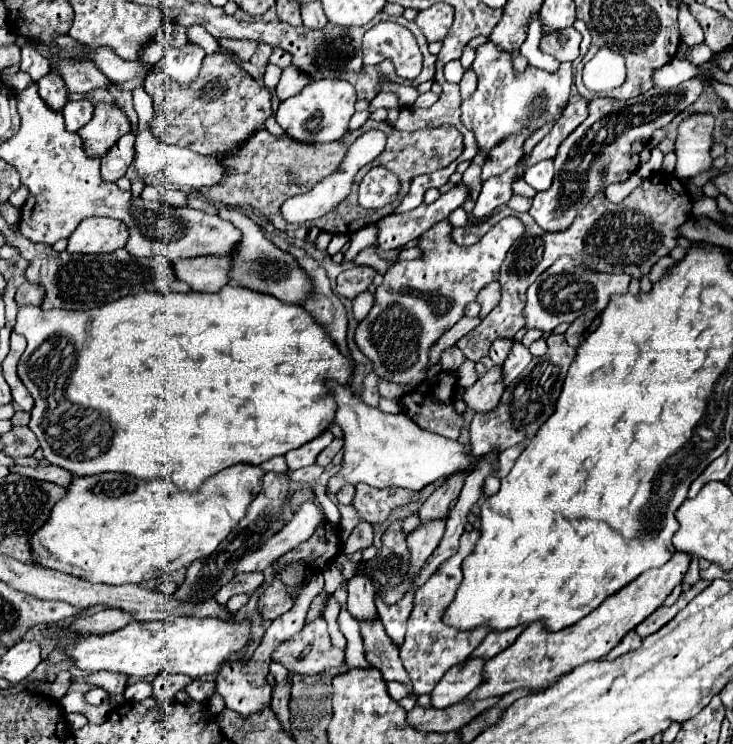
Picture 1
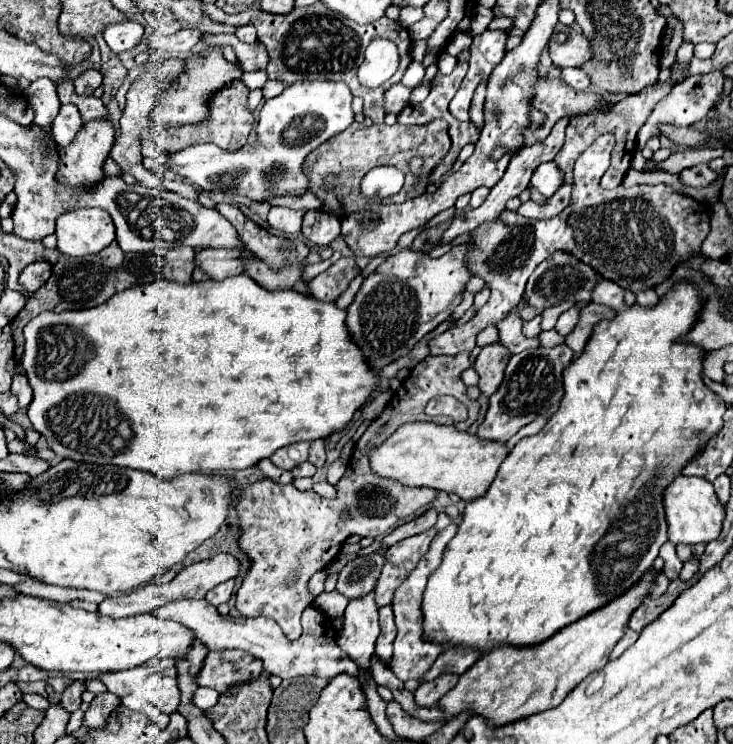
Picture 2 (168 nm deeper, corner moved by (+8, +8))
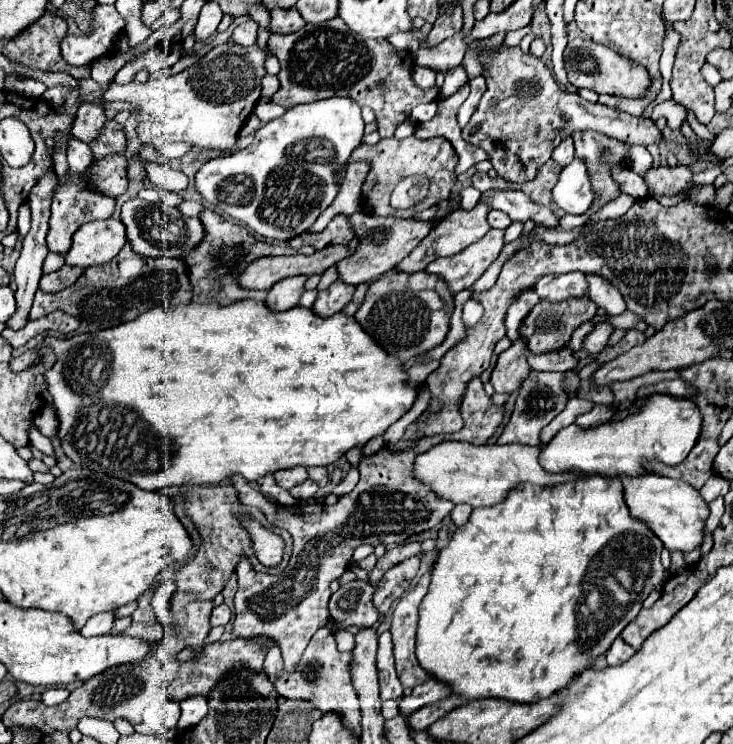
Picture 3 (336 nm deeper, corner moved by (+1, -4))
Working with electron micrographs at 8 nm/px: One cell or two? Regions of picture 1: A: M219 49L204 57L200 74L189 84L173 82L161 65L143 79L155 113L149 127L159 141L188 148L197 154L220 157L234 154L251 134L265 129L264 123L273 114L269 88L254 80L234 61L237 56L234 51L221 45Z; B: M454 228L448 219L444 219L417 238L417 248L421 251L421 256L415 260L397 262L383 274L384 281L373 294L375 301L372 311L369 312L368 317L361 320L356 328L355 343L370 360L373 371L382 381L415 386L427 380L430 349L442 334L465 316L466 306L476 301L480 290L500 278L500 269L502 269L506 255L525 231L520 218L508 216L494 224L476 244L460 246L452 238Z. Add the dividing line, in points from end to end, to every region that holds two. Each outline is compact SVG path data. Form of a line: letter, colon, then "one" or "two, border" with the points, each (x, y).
A: one
B: one

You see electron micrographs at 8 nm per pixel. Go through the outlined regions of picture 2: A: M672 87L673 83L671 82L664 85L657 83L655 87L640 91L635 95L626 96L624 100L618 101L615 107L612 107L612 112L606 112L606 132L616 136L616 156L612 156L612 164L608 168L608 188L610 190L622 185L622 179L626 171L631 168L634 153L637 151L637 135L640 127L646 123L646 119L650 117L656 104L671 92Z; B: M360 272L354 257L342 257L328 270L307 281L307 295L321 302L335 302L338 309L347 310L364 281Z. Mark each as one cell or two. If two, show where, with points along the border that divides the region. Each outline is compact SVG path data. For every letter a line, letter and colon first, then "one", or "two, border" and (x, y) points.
A: one
B: two, border (359, 272), (346, 287), (335, 301)

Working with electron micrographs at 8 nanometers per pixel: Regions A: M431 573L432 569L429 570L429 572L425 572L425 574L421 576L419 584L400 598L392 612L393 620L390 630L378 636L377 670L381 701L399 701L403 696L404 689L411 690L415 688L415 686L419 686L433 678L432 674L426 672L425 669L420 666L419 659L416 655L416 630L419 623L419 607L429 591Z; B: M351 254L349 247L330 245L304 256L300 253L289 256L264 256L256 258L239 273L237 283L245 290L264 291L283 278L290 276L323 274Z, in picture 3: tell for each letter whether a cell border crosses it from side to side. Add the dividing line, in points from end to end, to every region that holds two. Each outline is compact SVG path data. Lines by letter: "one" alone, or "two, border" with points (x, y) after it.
A: two, border (390, 630), (394, 668), (396, 676), (404, 688)
B: one

